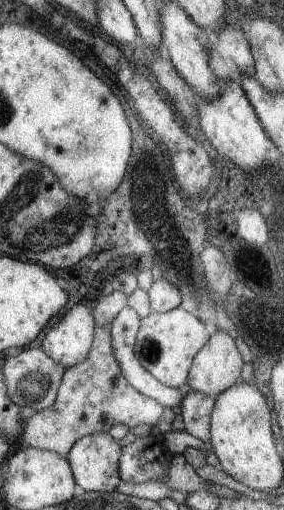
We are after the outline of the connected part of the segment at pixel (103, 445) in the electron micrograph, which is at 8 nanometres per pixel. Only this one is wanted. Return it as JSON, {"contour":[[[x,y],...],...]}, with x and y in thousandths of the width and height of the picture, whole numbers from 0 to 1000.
{"contour":[[[327,849],[303,853],[264,867],[250,884],[236,890],[264,947],[292,955],[303,965],[412,965],[412,955],[430,949],[419,935],[419,894],[426,878],[419,867],[377,849]]]}

